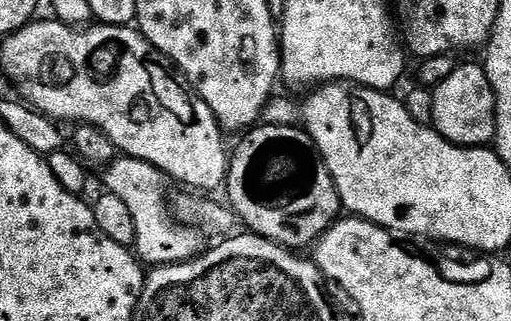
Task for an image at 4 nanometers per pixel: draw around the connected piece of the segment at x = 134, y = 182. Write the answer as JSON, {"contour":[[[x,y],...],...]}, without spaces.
{"contour":[[[120,155],[103,170],[102,177],[103,188],[118,195],[118,199],[126,203],[130,216],[134,218],[134,253],[145,266],[178,265],[182,261],[190,261],[193,257],[200,256],[206,245],[203,241],[205,238],[201,230],[176,220],[170,208],[170,197],[168,201],[168,189],[164,186],[165,174],[142,159]]]}

